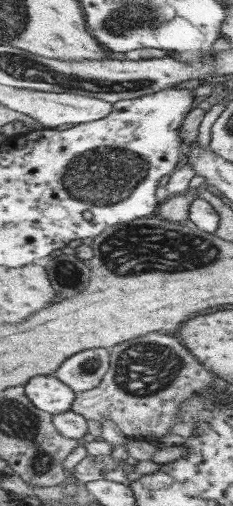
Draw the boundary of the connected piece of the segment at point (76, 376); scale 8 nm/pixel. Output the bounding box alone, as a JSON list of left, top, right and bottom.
[54,348,111,392]

